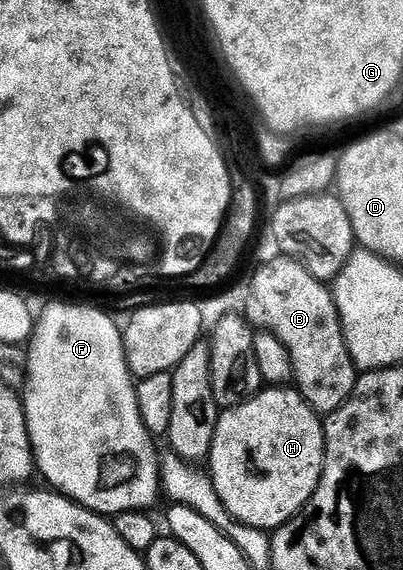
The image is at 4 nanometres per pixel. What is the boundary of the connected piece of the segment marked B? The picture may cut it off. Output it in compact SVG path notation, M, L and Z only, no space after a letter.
M277 255L266 261L254 273L250 281L250 294L246 297L244 316L251 325L271 333L280 343L288 347L292 359L294 381L302 398L319 415L335 413L350 398L360 373L350 358L346 340L342 334L342 321L338 318L338 308L334 305L334 294L323 282L317 281L306 266L298 259L287 255Z

